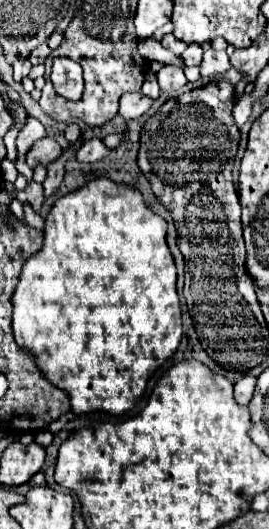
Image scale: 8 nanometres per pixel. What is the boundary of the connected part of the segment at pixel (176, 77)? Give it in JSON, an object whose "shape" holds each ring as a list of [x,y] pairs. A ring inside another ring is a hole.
{"shape":[[[165,65],[165,67],[159,69],[157,81],[159,81],[161,91],[175,91],[175,89],[179,89],[179,87],[183,87],[187,83],[187,79],[183,75],[183,69],[171,67],[171,65]]]}

